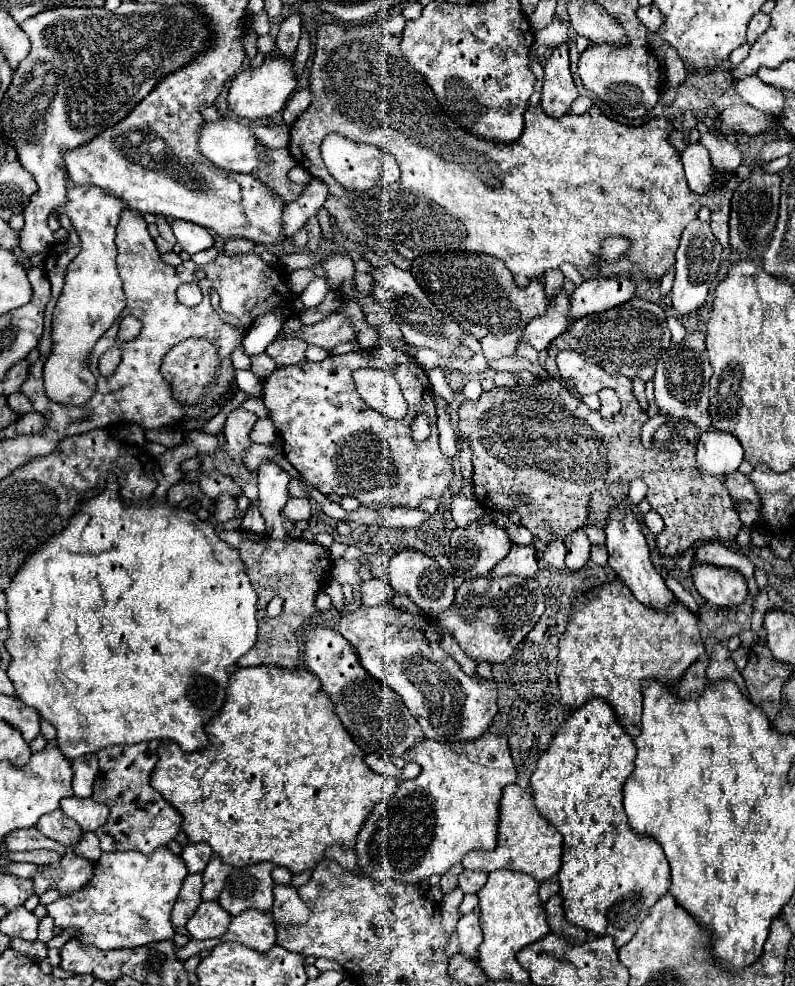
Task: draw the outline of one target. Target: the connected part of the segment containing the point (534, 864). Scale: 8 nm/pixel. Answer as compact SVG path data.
M508 784L502 794L500 824L498 824L498 846L490 852L468 852L462 860L466 870L492 872L498 868L510 868L530 874L536 882L550 880L560 870L562 858L562 834L552 828L552 824L538 812L532 792L520 788L518 784Z

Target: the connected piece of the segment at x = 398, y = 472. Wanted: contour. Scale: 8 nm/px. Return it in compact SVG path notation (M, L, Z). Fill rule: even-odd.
M378 346L373 350L358 350L344 356L328 356L322 362L300 362L294 366L276 368L266 380L262 388L262 400L266 408L270 410L270 418L280 432L284 440L284 456L288 462L300 472L300 476L318 488L322 494L338 494L338 496L352 496L362 506L368 506L372 510L380 508L394 508L394 506L408 506L418 508L420 500L424 498L440 498L444 490L450 486L450 480L454 476L452 472L452 458L444 456L438 444L438 428L436 428L436 410L432 400L432 386L428 382L426 372L420 368L416 358L410 354L396 350L392 346ZM372 352L380 352L376 358L372 354L372 366L386 368L392 372L396 382L402 388L402 394L408 402L408 414L402 420L392 418L370 418L370 416L358 416L358 392L352 380L352 372L358 368L370 368L370 355ZM416 412L428 412L432 434L424 442L412 440L412 418Z

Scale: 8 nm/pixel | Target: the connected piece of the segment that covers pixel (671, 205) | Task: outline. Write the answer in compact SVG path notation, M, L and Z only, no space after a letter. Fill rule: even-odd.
M374 20L370 24L360 24L360 26L352 26L352 28L342 28L338 24L322 24L318 30L318 40L316 40L316 56L312 60L312 70L310 70L310 94L312 94L312 102L308 106L308 110L292 124L290 128L290 154L292 158L304 166L314 178L322 180L328 186L328 198L324 202L324 206L328 208L330 216L334 218L338 230L345 236L350 237L358 232L358 244L366 244L368 248L390 248L390 210L372 210L370 198L366 198L366 194L350 194L346 192L326 170L322 158L320 158L320 144L324 140L326 134L338 132L344 134L346 138L358 140L358 134L364 134L364 142L368 144L376 144L378 148L390 152L398 166L400 166L400 180L394 182L390 186L390 194L394 194L394 202L402 202L402 256L408 260L414 260L416 256L422 256L422 252L428 250L470 250L470 252L486 252L490 256L496 256L500 260L504 260L504 264L508 266L508 270L512 272L514 280L518 286L526 286L532 278L540 278L544 276L544 272L548 268L558 268L562 262L570 262L574 266L590 266L594 262L600 260L600 244L604 238L608 236L624 236L626 240L630 240L630 248L628 254L624 258L630 258L632 264L638 264L646 276L650 280L660 280L674 264L674 254L680 242L680 234L686 228L686 224L690 220L696 218L696 212L700 210L700 206L708 206L712 212L712 226L714 226L714 236L718 236L720 244L726 246L728 244L728 214L730 214L730 198L732 192L736 190L736 186L742 182L736 174L732 172L718 172L716 182L712 186L712 190L704 196L694 194L684 178L684 168L682 168L682 160L680 160L680 152L668 142L668 136L672 132L672 124L666 118L652 118L650 122L642 124L642 126L626 126L620 124L616 120L610 120L608 116L604 116L600 112L600 108L596 104L592 104L584 114L572 114L566 112L562 118L552 118L546 112L542 112L540 106L536 108L528 108L524 114L524 130L522 136L518 138L518 142L514 144L490 144L488 140L478 140L478 136L470 136L466 130L458 128L458 124L454 124L454 120L450 120L446 116L446 110L440 108L432 88L426 84L424 76L420 72L414 72L414 68L410 68L410 64L406 64L406 58L402 56L400 48L398 48L400 36L392 36L384 30L382 20Z

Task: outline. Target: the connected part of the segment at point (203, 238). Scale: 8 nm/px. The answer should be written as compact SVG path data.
M174 220L172 222L172 230L178 238L178 244L184 248L184 252L188 254L196 254L200 250L208 250L216 244L216 238L212 236L210 230L190 224L190 222L182 222L182 220Z

